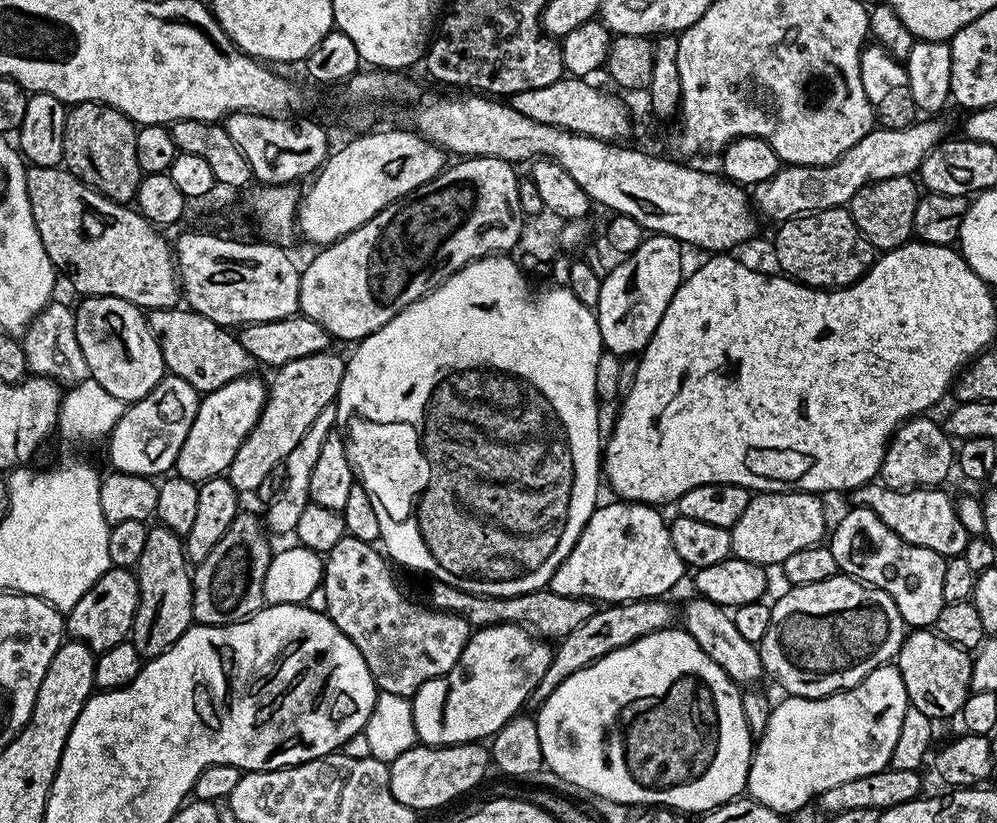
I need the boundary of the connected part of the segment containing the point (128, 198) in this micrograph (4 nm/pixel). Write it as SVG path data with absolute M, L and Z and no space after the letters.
M95 100L73 104L67 109L67 114L63 167L80 177L84 183L91 184L106 198L117 200L120 204L135 201L142 175L136 149L137 125L116 108Z

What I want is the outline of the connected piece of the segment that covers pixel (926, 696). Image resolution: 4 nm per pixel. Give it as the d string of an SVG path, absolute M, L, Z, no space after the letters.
M934 630L909 631L894 661L902 674L909 705L922 710L933 722L959 713L972 687L972 662L973 657L965 649L946 642Z

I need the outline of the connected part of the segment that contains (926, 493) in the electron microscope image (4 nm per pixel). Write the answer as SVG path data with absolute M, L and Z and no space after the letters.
M869 482L862 488L855 489L851 493L851 503L874 510L874 514L898 538L910 542L914 546L922 546L926 550L934 550L942 557L959 556L965 551L964 547L970 543L968 531L958 522L956 505L953 497L947 496L944 490L933 490L930 488L909 488L901 490L898 488L885 488L883 483Z

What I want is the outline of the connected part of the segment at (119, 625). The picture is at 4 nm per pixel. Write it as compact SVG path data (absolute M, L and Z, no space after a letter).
M109 567L108 571L102 574L102 578L98 578L98 582L94 582L94 586L90 586L90 590L86 590L86 594L82 594L82 598L78 598L78 602L75 606L67 609L67 635L71 637L71 639L81 640L90 651L97 654L110 650L110 646L118 646L119 644L125 643L125 641L129 639L132 631L132 619L138 610L139 597L140 587L136 581L135 571L127 568Z

